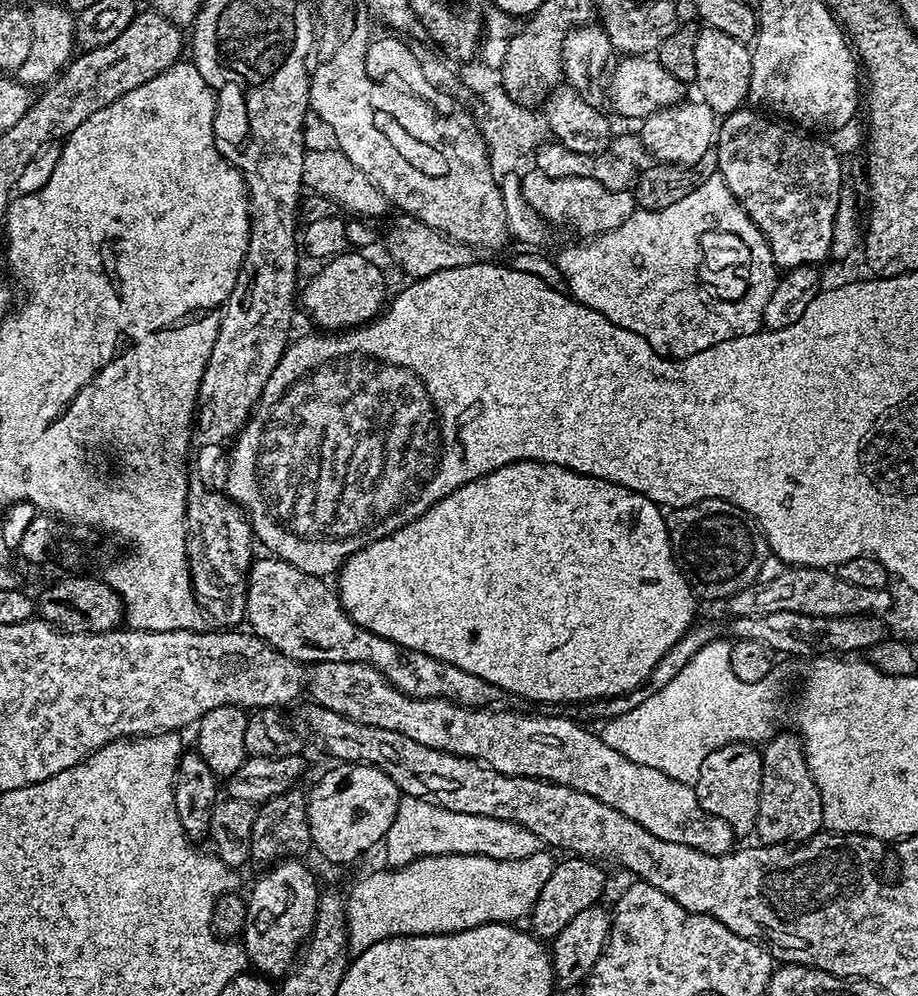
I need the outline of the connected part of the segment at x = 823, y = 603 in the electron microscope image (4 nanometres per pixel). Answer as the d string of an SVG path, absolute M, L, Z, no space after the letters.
M797 568L784 570L780 580L773 584L753 583L740 592L728 597L726 607L732 616L761 616L767 612L797 612L803 616L852 616L854 614L877 614L893 607L891 591L888 588L867 588L854 586L841 580L827 568Z

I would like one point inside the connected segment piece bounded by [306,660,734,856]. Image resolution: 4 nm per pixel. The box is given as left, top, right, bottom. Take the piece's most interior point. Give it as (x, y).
(552, 748)

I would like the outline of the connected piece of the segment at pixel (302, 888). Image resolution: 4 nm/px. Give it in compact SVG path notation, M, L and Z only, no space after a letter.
M299 859L281 860L265 868L253 882L252 893L246 896L242 943L249 965L257 973L273 978L293 967L302 945L311 936L322 888L316 885L315 874Z

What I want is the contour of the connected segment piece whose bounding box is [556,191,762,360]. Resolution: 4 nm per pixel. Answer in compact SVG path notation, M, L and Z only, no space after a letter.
M692 191L686 192L680 201L665 209L641 208L632 212L614 230L587 242L576 242L573 248L562 249L556 256L556 268L564 275L568 283L567 291L573 300L586 305L590 310L598 310L598 314L610 318L610 322L646 338L646 342L659 356L681 360L690 354L710 350L710 346L718 342L743 336L749 331L761 315L762 304L756 298L746 302L732 299L728 304L713 303L698 286L696 259L701 244L696 241L696 232L704 228L708 212L712 212L712 200L700 200L700 196L695 196Z

